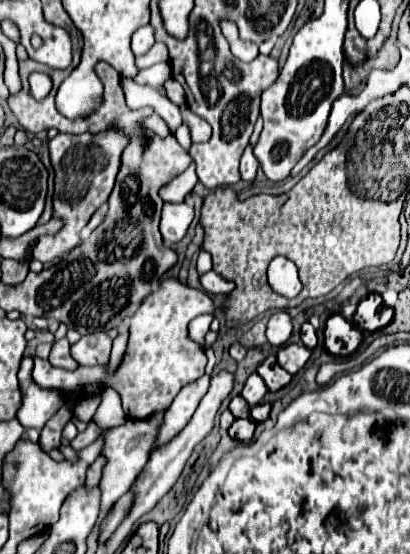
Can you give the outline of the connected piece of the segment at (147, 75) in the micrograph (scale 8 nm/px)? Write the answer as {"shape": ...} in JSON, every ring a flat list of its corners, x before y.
{"shape":[[156,64,156,66,150,66,142,72,138,72,134,82,136,84,148,84,152,88,164,88,164,82,168,78,170,78,170,66,168,64]]}

